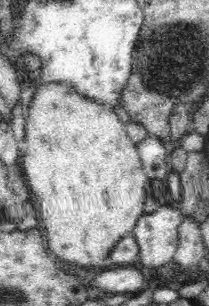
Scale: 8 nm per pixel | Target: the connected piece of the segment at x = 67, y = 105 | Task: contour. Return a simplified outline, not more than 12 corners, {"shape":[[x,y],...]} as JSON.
{"shape":[[36,89],[21,173],[48,251],[96,267],[145,215],[110,105]]}

